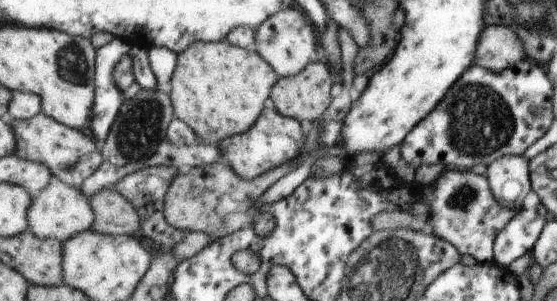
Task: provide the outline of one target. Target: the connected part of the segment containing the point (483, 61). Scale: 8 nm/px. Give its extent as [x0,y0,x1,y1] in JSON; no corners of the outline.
[473,25,524,71]

